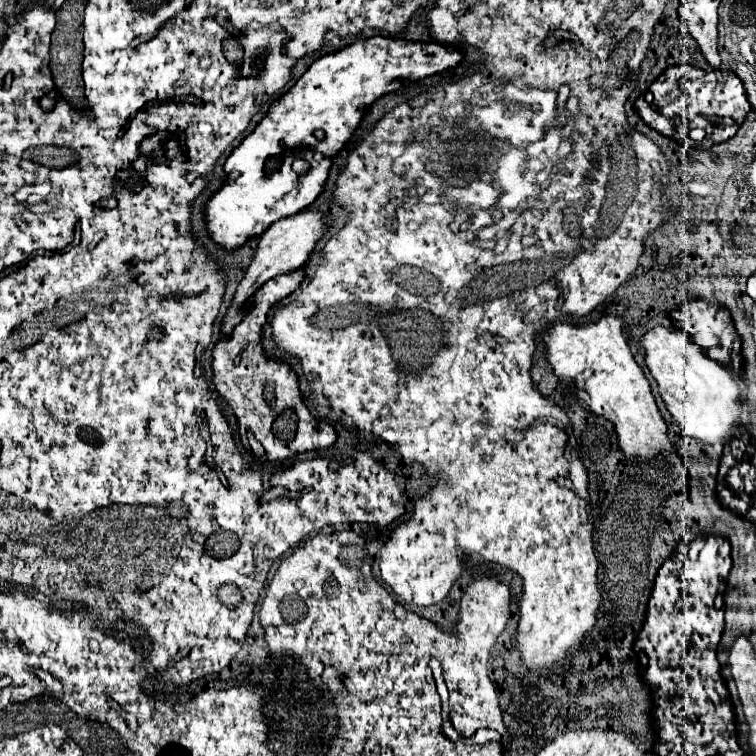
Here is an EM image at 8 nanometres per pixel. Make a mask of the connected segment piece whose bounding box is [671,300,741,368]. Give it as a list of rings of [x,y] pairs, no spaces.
[[[689,300],[685,302],[679,310],[675,310],[671,314],[673,322],[683,328],[685,332],[691,334],[693,342],[697,346],[701,346],[705,350],[705,354],[709,354],[713,360],[717,360],[719,364],[725,364],[727,368],[733,368],[733,358],[741,358],[739,350],[741,350],[741,338],[733,326],[731,314],[725,308],[713,306],[705,300]]]

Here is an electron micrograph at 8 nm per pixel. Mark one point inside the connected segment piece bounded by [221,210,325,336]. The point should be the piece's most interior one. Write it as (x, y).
(285, 247)

